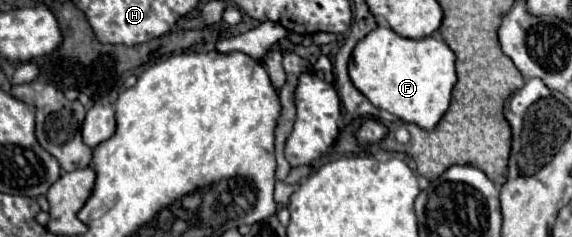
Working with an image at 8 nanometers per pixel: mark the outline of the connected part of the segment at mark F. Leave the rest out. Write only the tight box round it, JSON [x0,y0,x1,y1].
[348,27,456,129]

